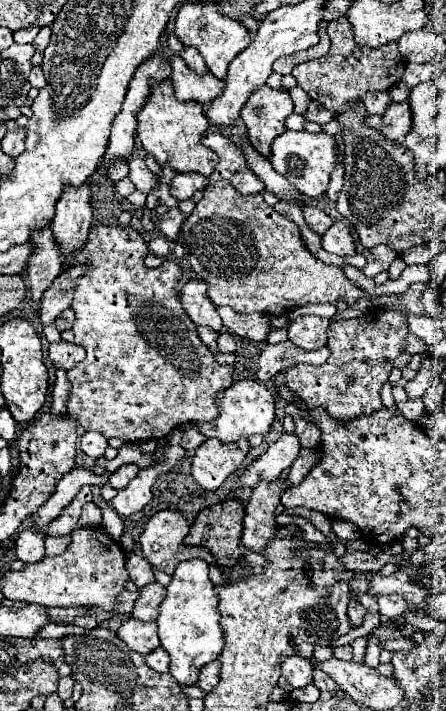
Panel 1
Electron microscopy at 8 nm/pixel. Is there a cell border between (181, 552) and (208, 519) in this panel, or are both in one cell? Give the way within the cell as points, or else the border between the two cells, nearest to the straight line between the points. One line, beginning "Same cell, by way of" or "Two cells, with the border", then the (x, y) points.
Two cells, with the border (191, 524), (190, 532), (184, 539), (184, 543), (191, 546), (208, 548), (214, 556), (215, 563)

